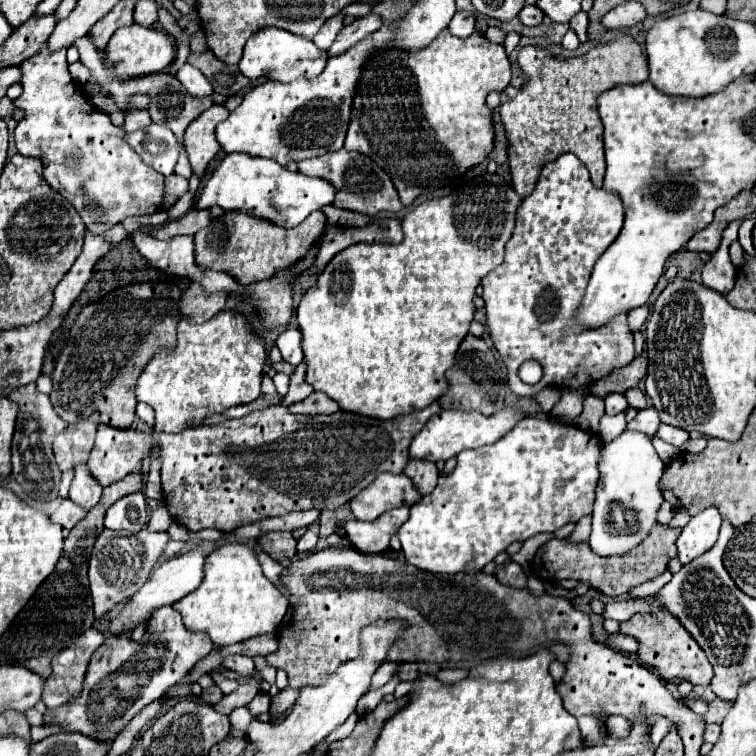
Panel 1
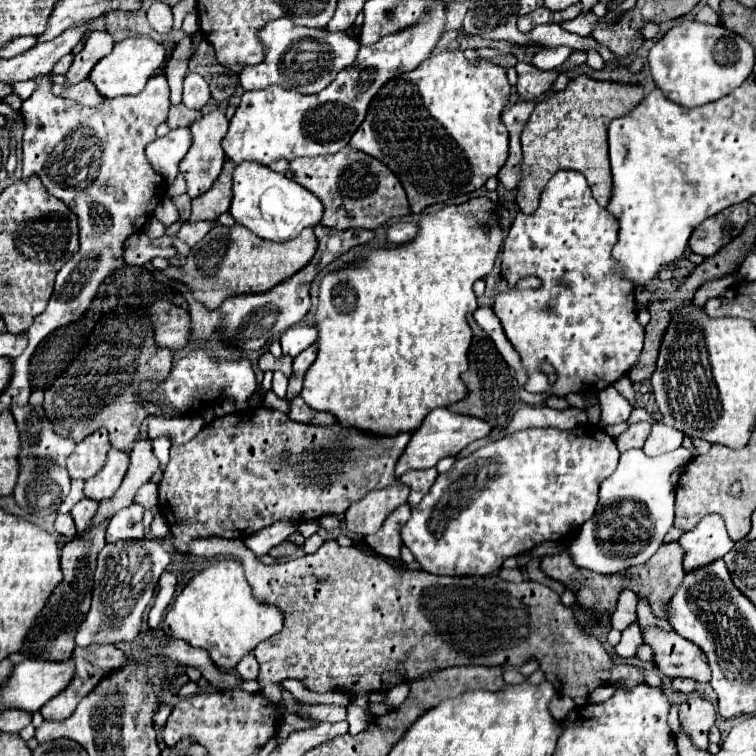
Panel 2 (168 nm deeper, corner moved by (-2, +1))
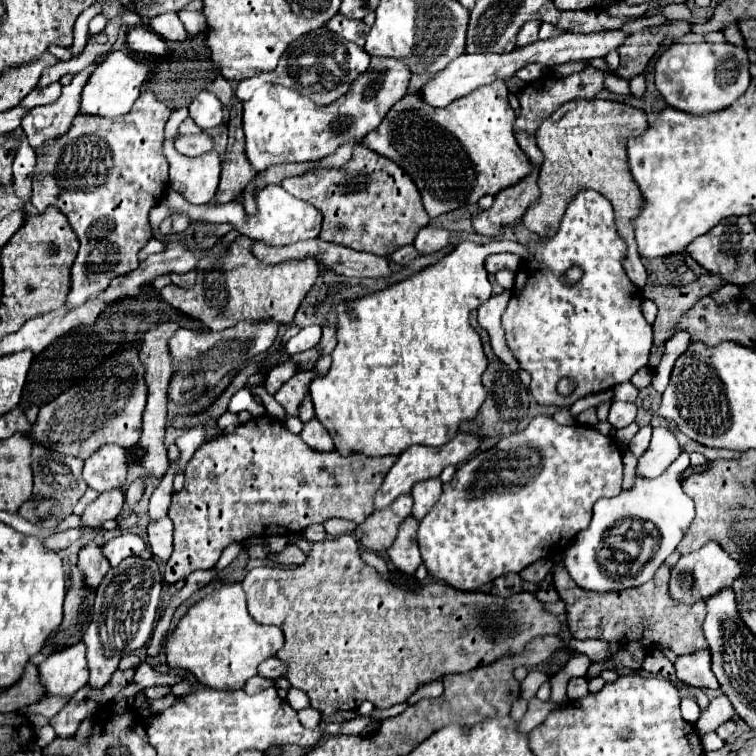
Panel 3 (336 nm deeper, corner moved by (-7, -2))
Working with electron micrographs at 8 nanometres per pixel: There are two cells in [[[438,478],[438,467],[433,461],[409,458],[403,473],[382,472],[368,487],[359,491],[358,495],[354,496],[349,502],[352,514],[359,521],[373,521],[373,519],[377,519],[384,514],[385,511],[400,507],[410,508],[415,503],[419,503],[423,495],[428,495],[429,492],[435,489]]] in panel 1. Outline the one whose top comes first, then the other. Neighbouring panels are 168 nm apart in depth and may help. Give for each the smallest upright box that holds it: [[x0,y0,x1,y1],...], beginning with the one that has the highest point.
[[403,458,439,496],[350,472,422,521]]

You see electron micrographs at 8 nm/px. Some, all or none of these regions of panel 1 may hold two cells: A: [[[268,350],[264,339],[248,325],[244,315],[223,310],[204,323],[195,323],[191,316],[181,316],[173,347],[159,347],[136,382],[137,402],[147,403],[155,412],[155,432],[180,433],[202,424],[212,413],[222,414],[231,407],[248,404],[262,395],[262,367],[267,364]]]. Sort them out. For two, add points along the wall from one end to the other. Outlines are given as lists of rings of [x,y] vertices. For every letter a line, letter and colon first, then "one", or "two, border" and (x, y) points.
A: one

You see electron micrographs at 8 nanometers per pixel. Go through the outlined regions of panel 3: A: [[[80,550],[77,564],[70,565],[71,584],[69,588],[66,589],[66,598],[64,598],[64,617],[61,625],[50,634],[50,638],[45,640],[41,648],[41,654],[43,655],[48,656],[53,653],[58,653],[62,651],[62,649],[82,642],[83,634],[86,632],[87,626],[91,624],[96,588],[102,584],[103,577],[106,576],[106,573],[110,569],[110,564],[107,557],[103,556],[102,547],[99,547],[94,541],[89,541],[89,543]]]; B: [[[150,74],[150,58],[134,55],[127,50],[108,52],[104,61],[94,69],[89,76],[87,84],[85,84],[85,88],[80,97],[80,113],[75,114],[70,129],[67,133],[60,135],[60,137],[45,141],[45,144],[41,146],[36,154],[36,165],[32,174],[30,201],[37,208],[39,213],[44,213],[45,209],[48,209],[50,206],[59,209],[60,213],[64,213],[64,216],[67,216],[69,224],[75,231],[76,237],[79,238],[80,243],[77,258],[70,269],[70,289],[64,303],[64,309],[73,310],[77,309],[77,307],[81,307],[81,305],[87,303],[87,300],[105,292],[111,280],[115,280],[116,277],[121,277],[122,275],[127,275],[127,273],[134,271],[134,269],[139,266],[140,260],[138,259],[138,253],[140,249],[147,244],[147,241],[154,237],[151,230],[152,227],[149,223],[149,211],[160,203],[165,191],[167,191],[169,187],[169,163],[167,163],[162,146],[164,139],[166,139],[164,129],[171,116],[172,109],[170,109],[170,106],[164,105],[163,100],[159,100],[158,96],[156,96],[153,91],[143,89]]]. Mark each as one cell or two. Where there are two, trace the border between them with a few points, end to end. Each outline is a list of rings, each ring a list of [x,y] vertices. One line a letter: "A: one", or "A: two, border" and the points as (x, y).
A: two, border (77, 563), (84, 582), (88, 586), (95, 588)
B: two, border (143, 89), (132, 104), (132, 107), (119, 116), (107, 117), (80, 113)

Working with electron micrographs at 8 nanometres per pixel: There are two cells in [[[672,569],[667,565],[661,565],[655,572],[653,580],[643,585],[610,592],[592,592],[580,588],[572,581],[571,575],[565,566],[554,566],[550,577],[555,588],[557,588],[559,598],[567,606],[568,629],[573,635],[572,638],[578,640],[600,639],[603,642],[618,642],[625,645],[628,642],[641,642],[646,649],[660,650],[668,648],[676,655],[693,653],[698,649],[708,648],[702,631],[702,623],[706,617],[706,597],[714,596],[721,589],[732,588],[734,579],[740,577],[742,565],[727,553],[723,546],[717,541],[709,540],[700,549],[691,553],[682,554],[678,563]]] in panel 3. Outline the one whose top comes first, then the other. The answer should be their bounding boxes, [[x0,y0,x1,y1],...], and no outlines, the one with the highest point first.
[[669,540,742,604],[550,564,708,656]]

